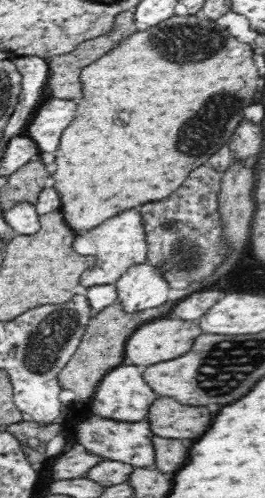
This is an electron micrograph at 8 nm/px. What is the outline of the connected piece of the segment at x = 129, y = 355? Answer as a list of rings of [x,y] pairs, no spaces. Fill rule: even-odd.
[[[156,318],[137,328],[125,342],[123,364],[133,364],[142,368],[157,363],[176,359],[177,355],[185,355],[193,347],[193,341],[201,335],[201,327],[191,321],[181,321],[179,318]]]

